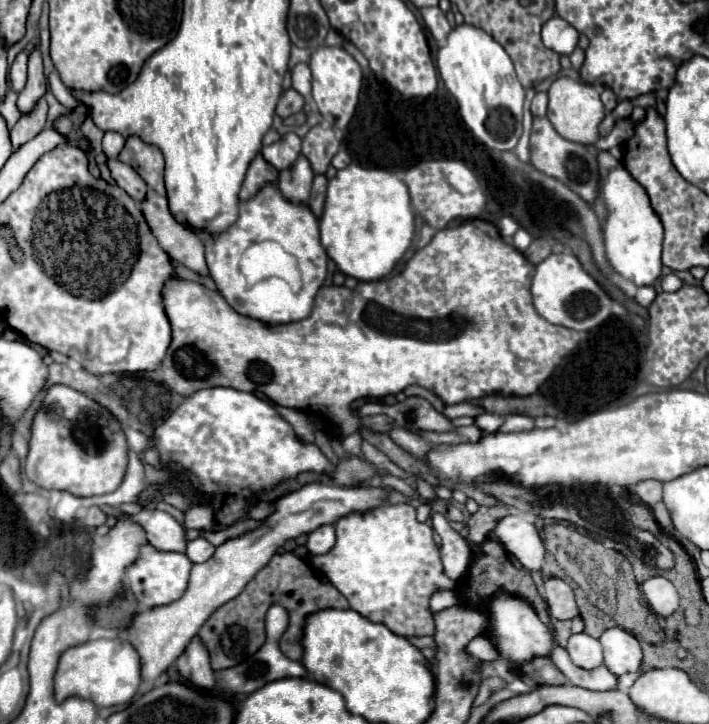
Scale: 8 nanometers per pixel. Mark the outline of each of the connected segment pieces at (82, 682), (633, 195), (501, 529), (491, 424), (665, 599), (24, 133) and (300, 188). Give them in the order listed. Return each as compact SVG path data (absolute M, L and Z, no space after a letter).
M100 638L88 640L62 652L54 676L54 696L56 702L64 702L66 698L78 696L94 702L98 708L110 708L118 704L128 704L136 694L140 682L140 658L136 650L122 638Z
M620 162L604 176L600 194L608 210L604 222L604 244L610 266L614 268L614 272L618 272L622 278L630 280L636 286L652 284L662 270L660 254L662 254L664 228L656 212L652 212L652 204L648 204L648 196L644 196L644 188L640 188L640 184L636 184L636 180L628 176L628 170Z
M508 514L498 520L494 534L498 536L500 544L514 554L524 568L540 570L544 562L544 544L528 520L518 514Z
M484 412L480 416L476 416L476 426L484 432L496 432L500 426L504 424L504 418L500 418L498 414L490 414L490 412Z
M652 576L652 578L644 580L642 594L644 594L650 610L654 614L658 614L660 618L670 618L678 608L678 600L680 600L678 592L676 592L674 584L662 576Z
M42 98L38 102L38 106L34 108L32 114L22 116L14 128L10 128L10 142L12 142L12 152L16 152L16 148L20 148L20 144L26 144L28 140L32 140L34 136L38 136L46 124L46 100Z
M300 154L290 168L280 172L278 188L292 202L306 202L312 188L312 178L312 166L308 164L308 160L304 160L304 154Z

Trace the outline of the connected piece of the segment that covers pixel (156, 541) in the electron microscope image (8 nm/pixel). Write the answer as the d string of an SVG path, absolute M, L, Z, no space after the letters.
M140 510L138 514L128 516L134 524L140 524L146 532L146 540L164 552L184 552L184 528L182 524L162 510Z

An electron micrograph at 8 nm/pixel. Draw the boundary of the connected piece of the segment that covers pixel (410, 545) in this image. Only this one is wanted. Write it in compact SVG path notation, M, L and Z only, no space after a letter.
M380 504L366 512L350 512L336 524L336 544L328 554L314 556L312 566L320 570L346 600L350 608L374 622L384 624L398 636L432 636L434 620L428 608L430 596L442 588L454 588L456 584L444 576L440 554L434 544L434 530L428 524L416 520L416 508L410 504Z

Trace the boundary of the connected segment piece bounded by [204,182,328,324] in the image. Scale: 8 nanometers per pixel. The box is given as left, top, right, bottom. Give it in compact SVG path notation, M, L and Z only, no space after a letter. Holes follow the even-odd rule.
M266 182L258 190L258 194L254 194L250 200L240 202L240 216L230 228L226 228L224 232L216 232L216 234L204 234L204 246L206 246L206 262L208 262L210 278L216 282L226 302L236 312L268 322L268 324L286 324L286 322L296 322L296 320L306 318L312 310L318 288L326 280L328 256L320 244L316 214L308 208L308 204L304 204L304 208L296 208L296 204L288 204L288 200L284 200L284 196L276 192L274 182ZM264 240L274 240L286 252L296 256L298 268L302 274L302 290L296 294L296 300L276 302L276 306L254 306L250 302L248 284L246 284L244 274L240 272L240 258L250 244L264 242Z

